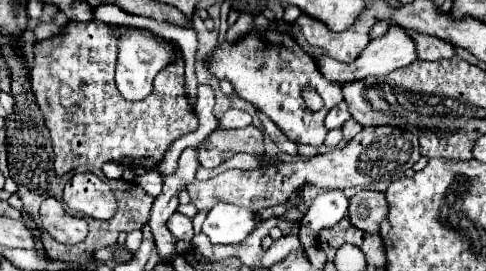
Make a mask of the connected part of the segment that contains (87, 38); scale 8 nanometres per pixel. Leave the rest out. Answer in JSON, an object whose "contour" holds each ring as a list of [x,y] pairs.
{"contour":[[[70,21],[70,23],[66,25],[64,33],[54,35],[54,37],[50,37],[50,39],[46,39],[46,41],[38,41],[38,43],[34,45],[34,57],[36,57],[36,61],[34,61],[34,69],[32,69],[32,73],[30,73],[30,77],[32,77],[32,93],[34,93],[34,97],[36,97],[36,105],[38,105],[40,113],[42,113],[42,117],[44,117],[44,123],[46,123],[46,127],[48,127],[48,131],[50,131],[50,137],[52,137],[54,170],[59,176],[66,175],[68,171],[72,171],[72,169],[76,169],[76,167],[102,167],[102,165],[108,163],[108,161],[120,163],[120,165],[130,167],[130,169],[138,169],[138,167],[152,169],[152,167],[156,167],[156,165],[164,159],[166,151],[170,149],[170,145],[172,145],[178,137],[184,137],[186,133],[192,133],[192,131],[198,129],[198,117],[196,117],[196,113],[194,113],[194,109],[192,109],[188,97],[184,95],[184,59],[182,59],[182,57],[176,57],[176,61],[168,63],[168,65],[156,75],[156,79],[154,79],[154,91],[150,93],[150,97],[146,97],[146,99],[140,101],[140,103],[130,103],[130,101],[124,101],[124,99],[120,97],[120,93],[116,91],[116,83],[114,83],[116,55],[118,55],[118,37],[114,35],[114,27],[108,25],[108,23],[102,23],[102,21],[84,21],[84,23],[82,23],[82,21]]]}

